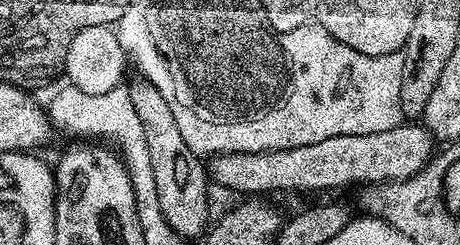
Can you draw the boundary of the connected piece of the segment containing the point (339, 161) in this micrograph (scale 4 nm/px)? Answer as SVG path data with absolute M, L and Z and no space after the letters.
M402 123L391 127L391 131L375 131L371 135L335 135L331 139L323 139L319 143L303 147L276 149L267 153L217 155L212 158L211 181L214 186L222 185L225 189L245 193L241 195L269 195L265 193L281 193L284 189L294 189L297 193L313 193L316 189L345 189L348 185L382 185L385 181L406 181L420 173L434 156L433 145L435 146L435 138L424 124Z

